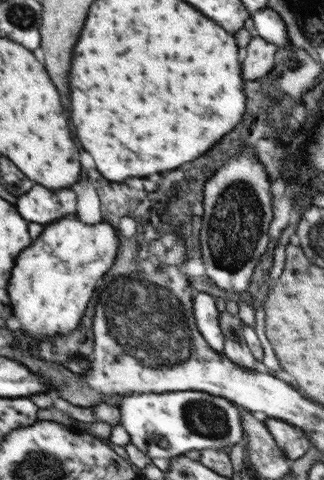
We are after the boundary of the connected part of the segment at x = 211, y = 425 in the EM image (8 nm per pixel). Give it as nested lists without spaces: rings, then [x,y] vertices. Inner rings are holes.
[[[198,391],[143,392],[121,397],[116,406],[130,443],[150,458],[172,458],[188,450],[222,450],[242,438],[238,410],[225,398]]]

